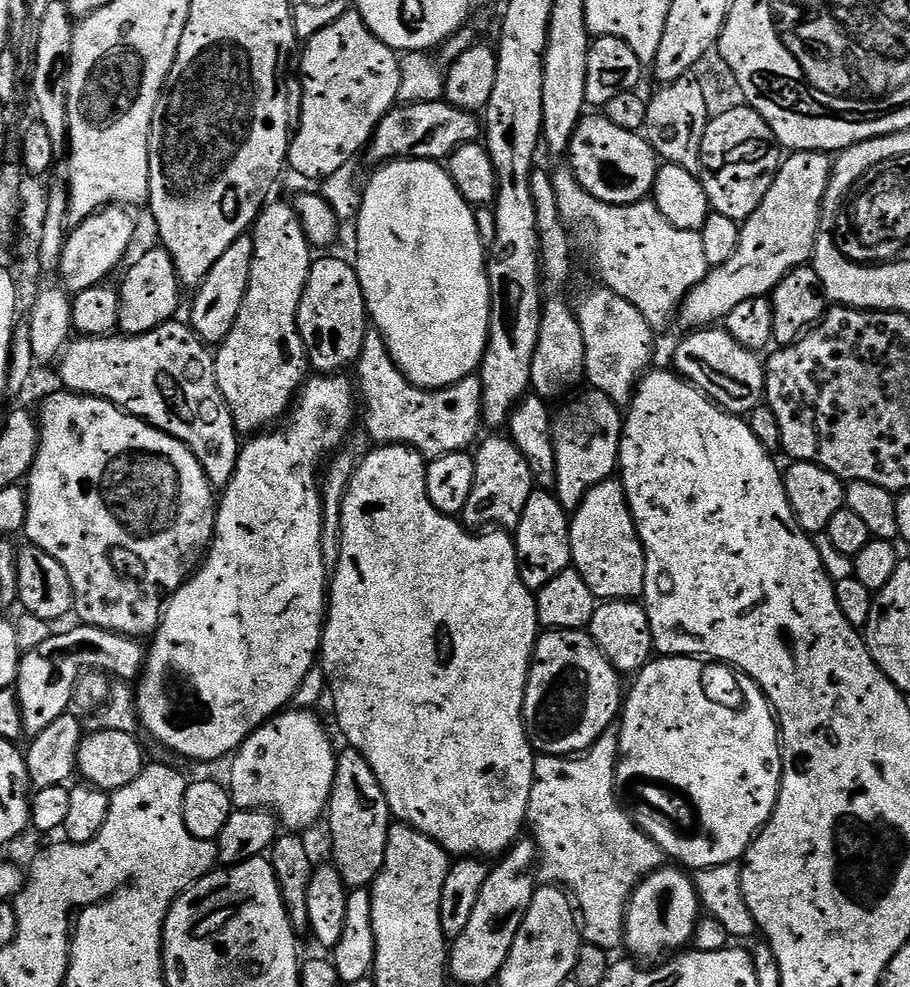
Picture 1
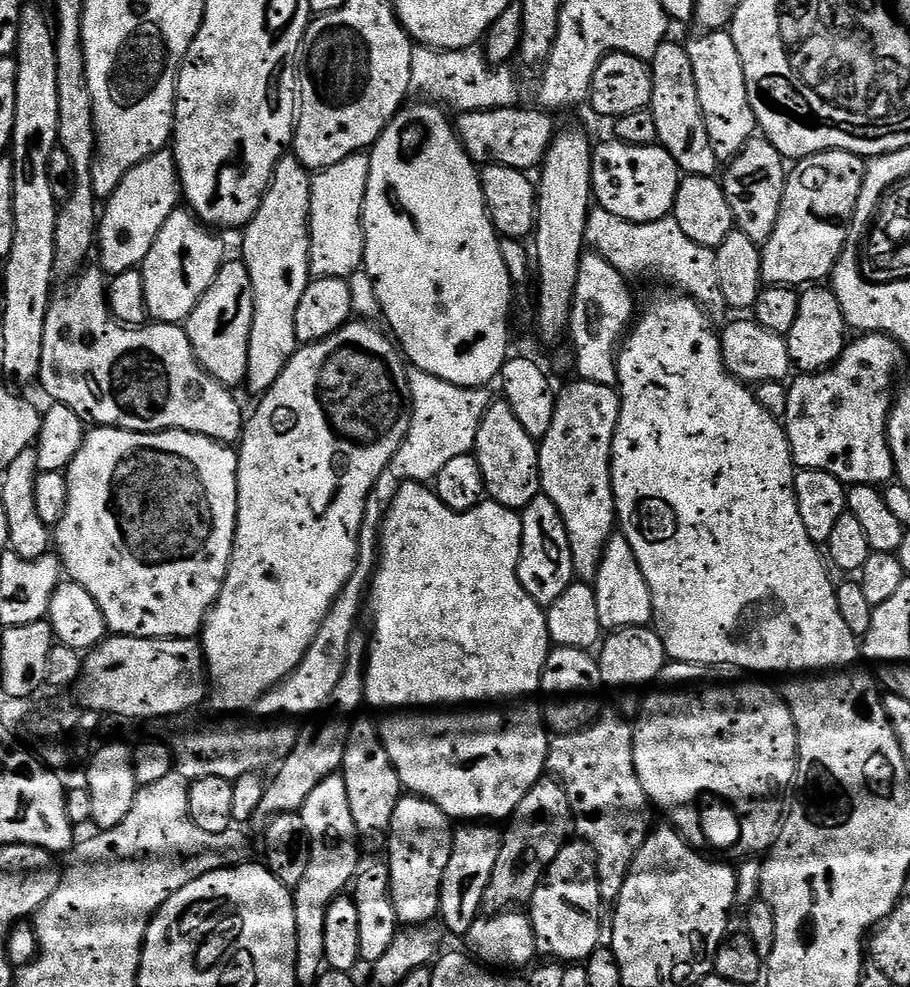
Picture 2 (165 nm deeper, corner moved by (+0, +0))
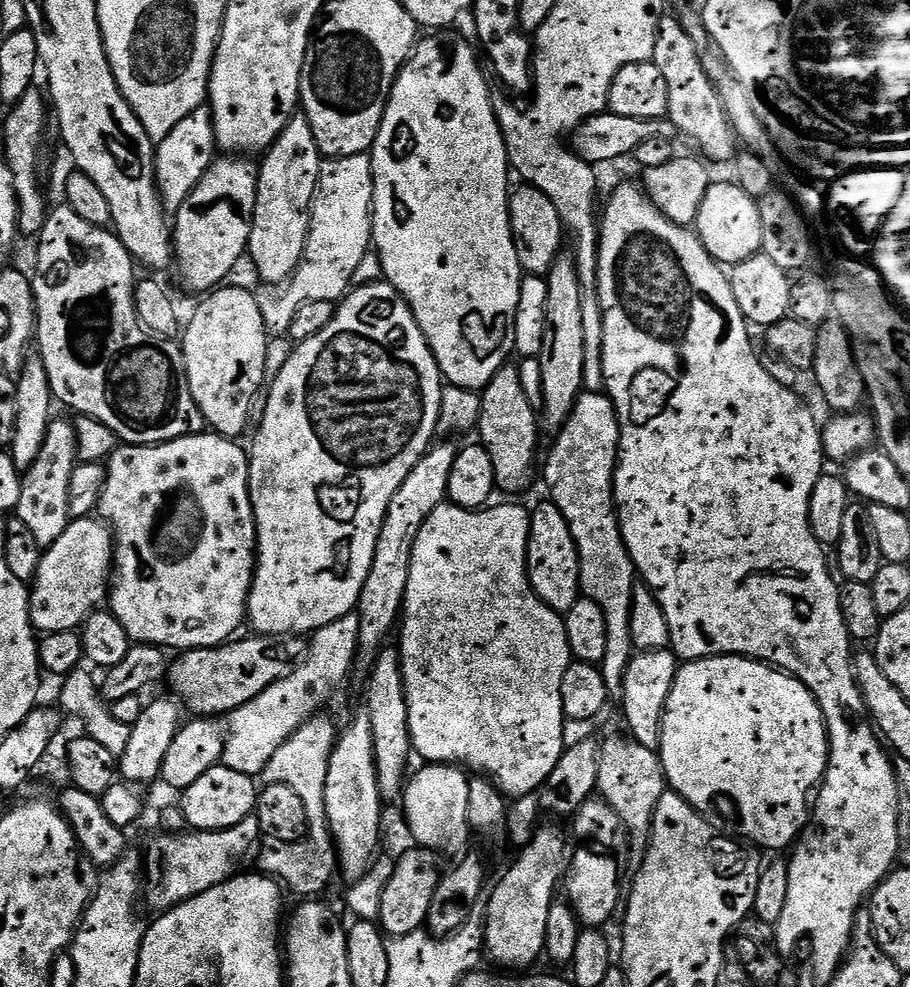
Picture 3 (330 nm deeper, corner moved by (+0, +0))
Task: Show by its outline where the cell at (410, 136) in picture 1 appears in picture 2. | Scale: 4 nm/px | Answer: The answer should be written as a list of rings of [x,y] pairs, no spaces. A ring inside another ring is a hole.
[[[520,107],[474,110],[455,117],[456,135],[474,163],[478,166],[497,164],[521,170],[536,170],[544,163],[544,155],[552,144],[558,125],[548,117],[551,115],[547,111],[535,112],[532,108]]]

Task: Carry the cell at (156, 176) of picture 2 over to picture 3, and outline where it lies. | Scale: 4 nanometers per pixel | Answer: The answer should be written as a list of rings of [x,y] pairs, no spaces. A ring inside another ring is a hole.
[[[204,110],[191,112],[186,118],[182,118],[182,122],[178,122],[178,126],[174,126],[174,130],[170,130],[170,134],[166,134],[166,138],[155,145],[154,167],[156,170],[156,187],[162,193],[162,200],[165,205],[178,206],[191,194],[192,188],[206,175],[208,167],[212,165],[214,159],[212,150],[215,150],[216,147],[216,135],[212,129],[212,118]]]

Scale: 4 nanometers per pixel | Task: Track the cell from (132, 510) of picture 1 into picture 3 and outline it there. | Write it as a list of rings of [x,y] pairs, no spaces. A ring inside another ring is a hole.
[[[193,434],[191,436],[183,436],[177,440],[168,440],[164,444],[124,444],[117,447],[116,451],[108,457],[106,467],[108,469],[108,477],[104,483],[104,488],[100,491],[100,504],[98,507],[98,516],[103,523],[112,529],[114,537],[114,575],[110,580],[110,611],[113,616],[118,618],[118,622],[126,630],[129,640],[137,644],[154,644],[157,648],[165,650],[187,650],[190,648],[218,648],[221,644],[227,644],[237,635],[236,632],[240,628],[240,623],[245,623],[248,614],[248,595],[252,589],[252,576],[256,573],[256,515],[252,509],[252,499],[250,498],[250,490],[248,489],[248,452],[240,449],[235,439],[218,436],[215,434]]]

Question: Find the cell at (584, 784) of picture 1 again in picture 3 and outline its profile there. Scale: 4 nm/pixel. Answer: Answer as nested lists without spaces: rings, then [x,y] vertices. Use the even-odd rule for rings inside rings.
[[[608,736],[599,745],[600,764],[596,778],[596,792],[616,812],[629,833],[649,831],[654,806],[666,790],[664,768],[660,757],[653,749],[637,744],[635,740],[624,736]]]

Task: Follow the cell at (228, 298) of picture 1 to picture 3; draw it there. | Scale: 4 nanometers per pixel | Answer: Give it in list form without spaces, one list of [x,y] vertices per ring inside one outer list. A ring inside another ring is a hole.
[[[228,287],[209,291],[192,317],[187,317],[182,351],[190,394],[204,416],[205,425],[215,435],[240,438],[248,424],[252,399],[259,394],[260,387],[261,392],[265,387],[270,337],[264,331],[266,312],[262,304],[246,289]]]

